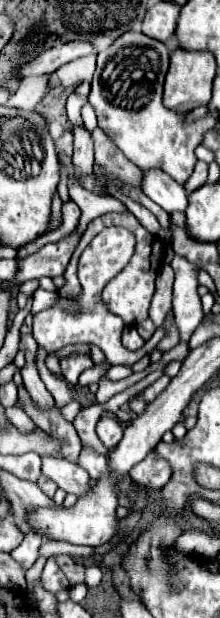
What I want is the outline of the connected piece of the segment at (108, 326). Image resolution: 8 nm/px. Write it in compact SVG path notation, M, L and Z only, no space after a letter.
M107 228L99 232L93 242L83 250L78 263L78 278L82 286L81 296L77 300L81 306L79 314L67 314L59 306L47 308L39 314L33 316L33 338L37 344L47 352L53 354L65 346L71 344L95 344L103 350L105 358L111 364L125 364L131 366L139 360L139 354L145 354L145 350L129 352L121 344L122 331L125 327L123 320L115 314L111 314L103 304L101 304L101 290L107 280L111 280L117 272L123 270L123 266L129 262L131 254L135 250L135 236L125 230L125 228Z

